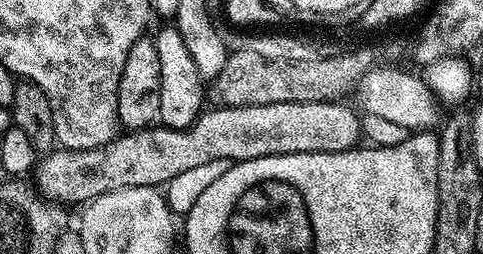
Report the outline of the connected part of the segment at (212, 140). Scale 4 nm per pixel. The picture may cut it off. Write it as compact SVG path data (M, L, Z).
M284 102L283 104L255 104L254 106L217 106L206 109L190 126L175 130L171 126L154 124L145 130L130 130L118 133L107 144L90 150L54 149L35 167L35 185L46 198L58 204L81 202L88 204L93 199L119 188L139 188L140 186L164 187L175 176L191 168L208 164L211 160L246 162L267 156L284 154L334 154L347 152L362 141L362 115L356 114L351 107L339 102Z

